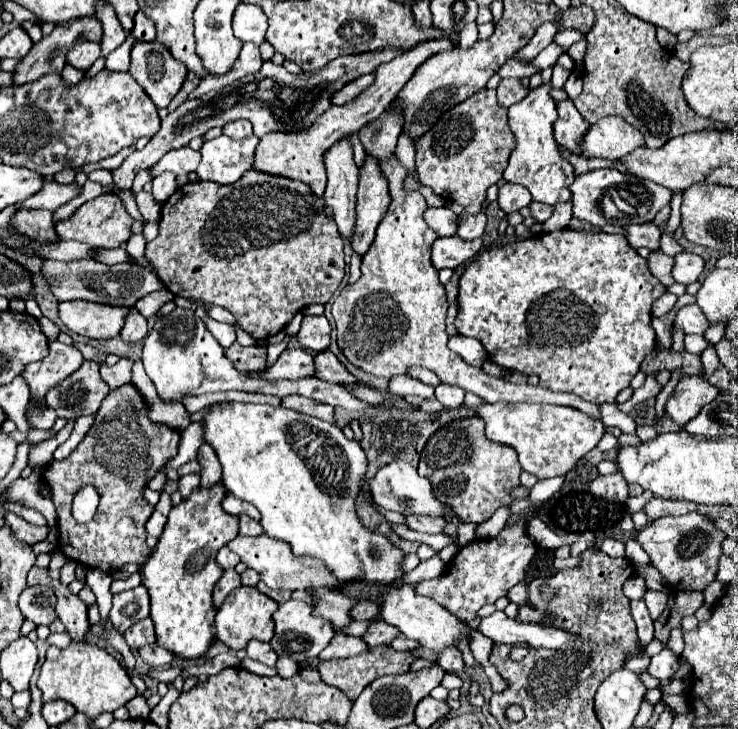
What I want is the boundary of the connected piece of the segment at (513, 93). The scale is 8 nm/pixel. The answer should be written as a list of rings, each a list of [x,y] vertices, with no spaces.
[[[500,80],[500,86],[498,86],[498,102],[502,106],[512,106],[516,102],[520,102],[526,94],[528,94],[528,88],[522,86],[522,84],[516,84],[516,80]]]

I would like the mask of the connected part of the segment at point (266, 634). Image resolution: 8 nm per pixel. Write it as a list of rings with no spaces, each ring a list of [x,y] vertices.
[[[240,586],[236,592],[230,592],[220,610],[216,612],[214,620],[214,634],[216,640],[220,640],[224,646],[230,650],[242,650],[250,640],[260,640],[268,642],[274,636],[274,624],[272,624],[272,614],[276,610],[276,602],[256,588],[244,588]]]

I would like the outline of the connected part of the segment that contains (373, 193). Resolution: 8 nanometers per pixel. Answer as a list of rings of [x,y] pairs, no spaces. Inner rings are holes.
[[[366,156],[364,168],[360,168],[360,186],[356,194],[356,222],[352,232],[352,250],[364,256],[374,242],[374,232],[384,212],[388,210],[388,184],[382,178],[380,166],[372,156]]]

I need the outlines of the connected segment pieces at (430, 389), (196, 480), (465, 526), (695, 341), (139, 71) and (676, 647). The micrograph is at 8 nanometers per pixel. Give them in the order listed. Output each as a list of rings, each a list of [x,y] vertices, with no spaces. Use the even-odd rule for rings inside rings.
[[[392,376],[388,382],[388,392],[400,396],[420,396],[420,398],[434,398],[434,386],[422,384],[420,380],[408,376]]]
[[[188,474],[188,476],[182,476],[180,482],[178,482],[178,490],[182,492],[182,498],[190,496],[190,492],[200,486],[200,474]]]
[[[454,517],[452,522],[456,525],[458,531],[458,544],[460,547],[466,546],[471,541],[475,540],[475,530],[477,524],[460,522]]]
[[[684,336],[684,350],[690,354],[702,354],[708,346],[704,336]]]
[[[134,42],[128,72],[144,88],[156,108],[166,108],[180,90],[186,68],[160,42]]]
[[[678,626],[678,628],[672,628],[666,646],[668,646],[668,650],[676,652],[676,656],[682,654],[682,650],[684,650],[684,642],[682,642],[682,628],[680,628],[680,626]]]

